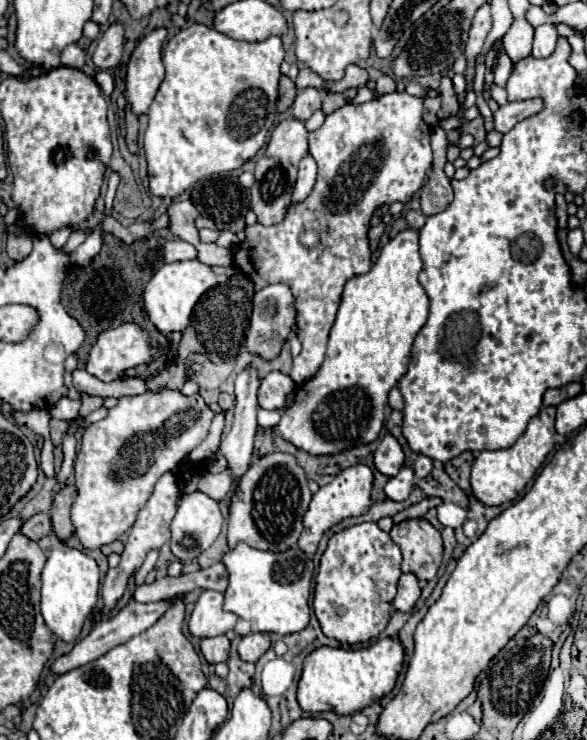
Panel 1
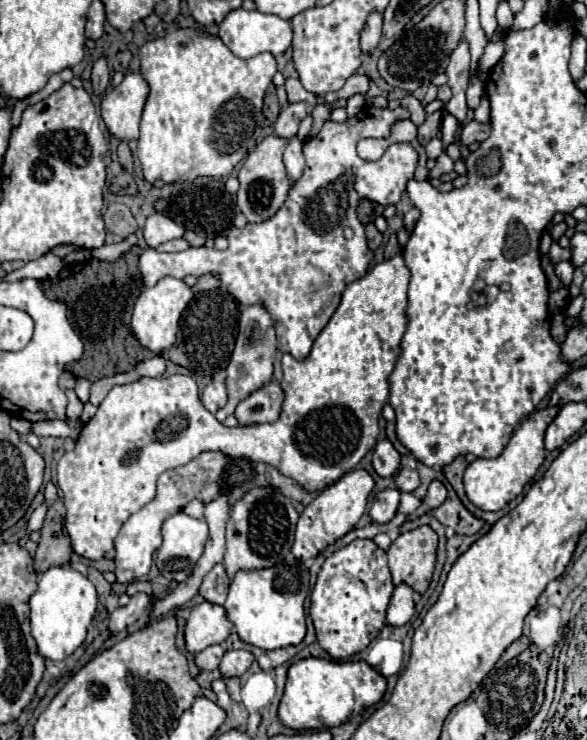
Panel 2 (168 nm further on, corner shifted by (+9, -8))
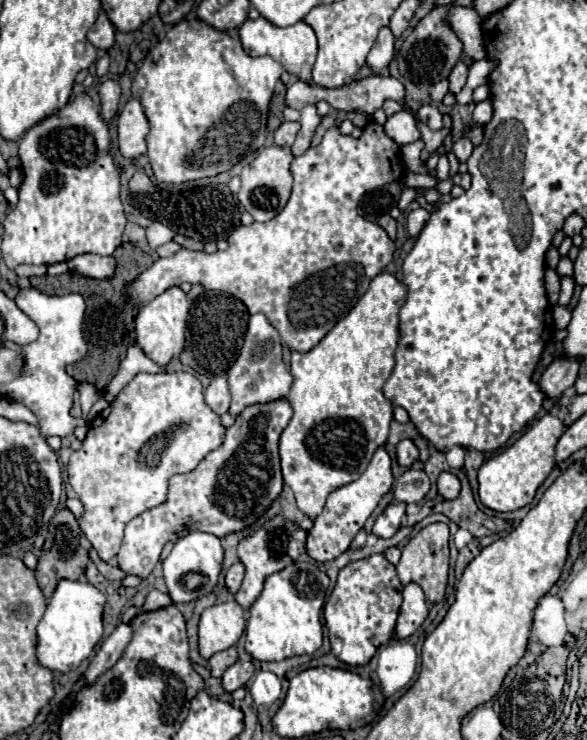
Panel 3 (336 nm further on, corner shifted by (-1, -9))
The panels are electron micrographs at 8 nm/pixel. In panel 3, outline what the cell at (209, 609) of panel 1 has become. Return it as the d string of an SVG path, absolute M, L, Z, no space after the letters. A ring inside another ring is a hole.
M234 600L206 608L198 624L200 654L208 660L212 654L234 646L242 636L244 628L244 608Z

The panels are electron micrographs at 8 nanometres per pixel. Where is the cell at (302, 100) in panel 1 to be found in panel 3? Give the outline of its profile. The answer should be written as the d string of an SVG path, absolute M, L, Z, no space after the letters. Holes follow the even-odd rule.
M284 122L284 124L274 132L274 142L276 142L278 146L288 148L288 146L294 144L294 138L296 138L298 130L300 130L300 122Z

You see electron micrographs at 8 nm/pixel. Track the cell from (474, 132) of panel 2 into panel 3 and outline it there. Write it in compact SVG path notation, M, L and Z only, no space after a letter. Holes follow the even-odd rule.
M462 136L462 138L460 138L458 142L454 142L454 146L452 146L452 152L458 156L460 162L468 160L470 154L472 154L472 150L474 150L474 144L472 144L472 140L470 140L468 136Z

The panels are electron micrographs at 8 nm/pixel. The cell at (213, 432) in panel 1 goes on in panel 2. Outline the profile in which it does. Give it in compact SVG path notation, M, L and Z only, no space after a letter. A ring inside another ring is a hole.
M260 305L246 307L240 315L240 327L238 327L238 337L236 337L236 347L232 351L232 359L226 367L226 389L228 389L228 405L224 405L218 413L216 419L224 421L228 415L234 413L236 405L246 399L250 393L256 389L264 387L266 383L272 381L272 361L276 355L276 333L274 333L274 323L268 315L268 311Z

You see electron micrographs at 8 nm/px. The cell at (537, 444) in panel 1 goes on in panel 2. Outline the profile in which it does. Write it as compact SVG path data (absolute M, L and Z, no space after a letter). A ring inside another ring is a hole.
M540 407L534 413L530 413L514 431L504 451L494 459L476 459L468 465L464 473L464 489L468 499L480 507L482 511L500 511L504 509L512 499L516 499L524 485L536 475L540 465L544 463L544 431L550 425L550 421L558 415L560 407Z

